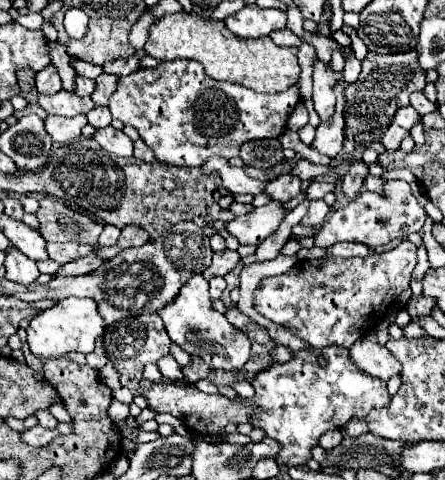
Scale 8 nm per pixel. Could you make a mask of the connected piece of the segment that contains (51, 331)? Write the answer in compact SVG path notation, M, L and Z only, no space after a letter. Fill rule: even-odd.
M68 297L58 301L54 307L42 311L40 315L36 315L26 333L28 333L28 345L30 351L36 357L62 357L70 351L80 351L80 353L90 353L94 349L96 339L104 333L104 317L100 317L98 305L92 299L76 299L76 297Z

